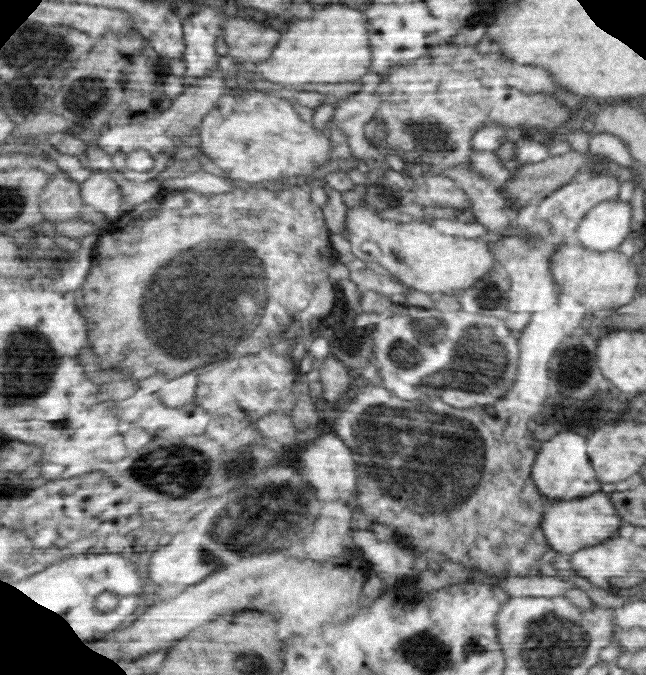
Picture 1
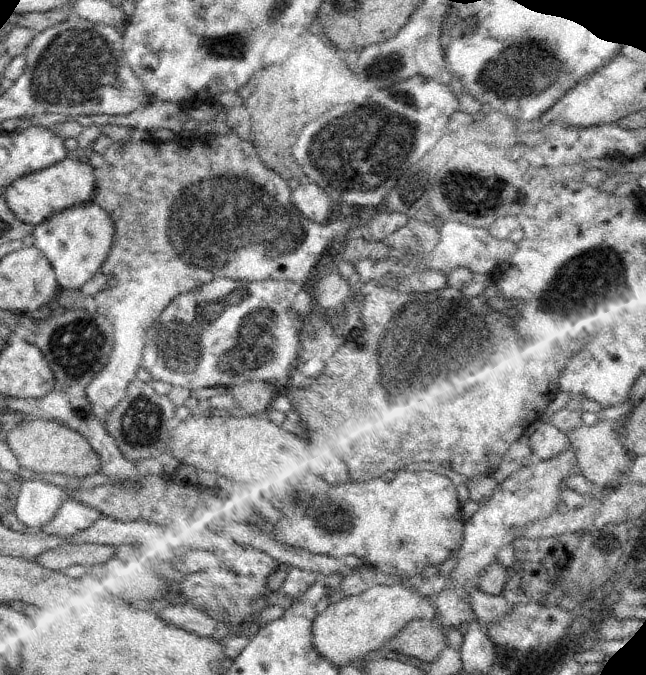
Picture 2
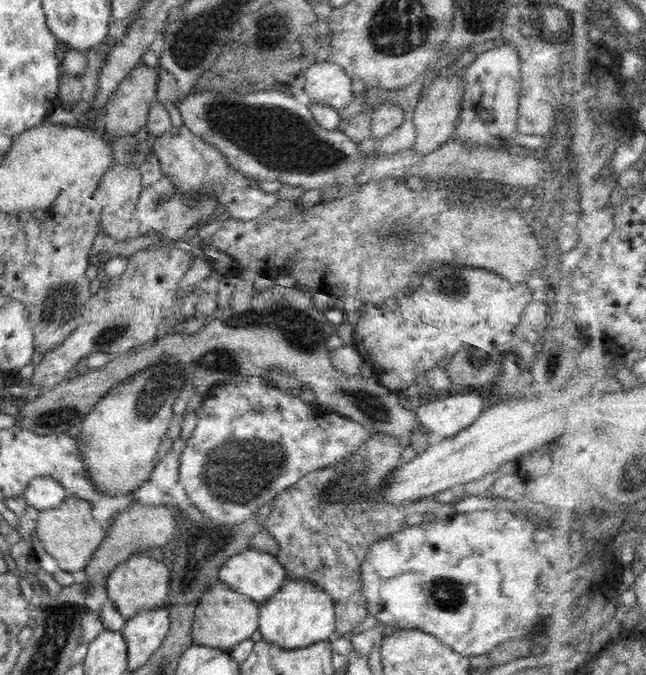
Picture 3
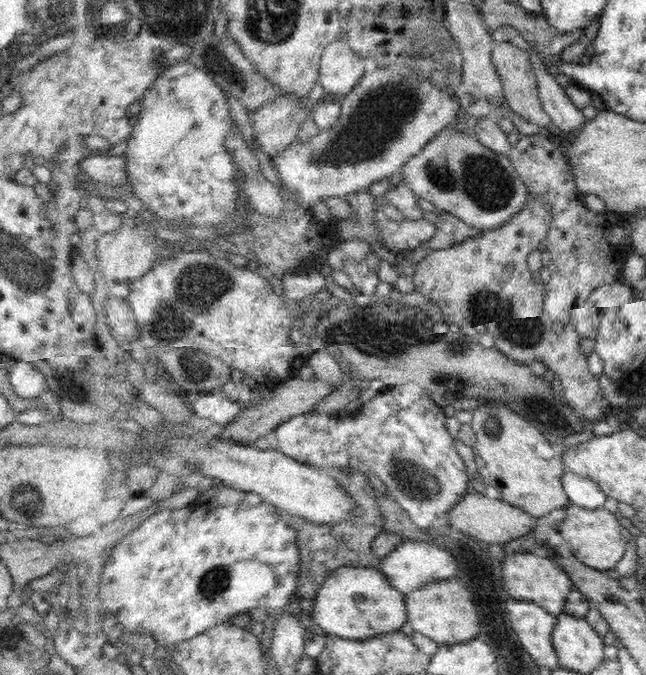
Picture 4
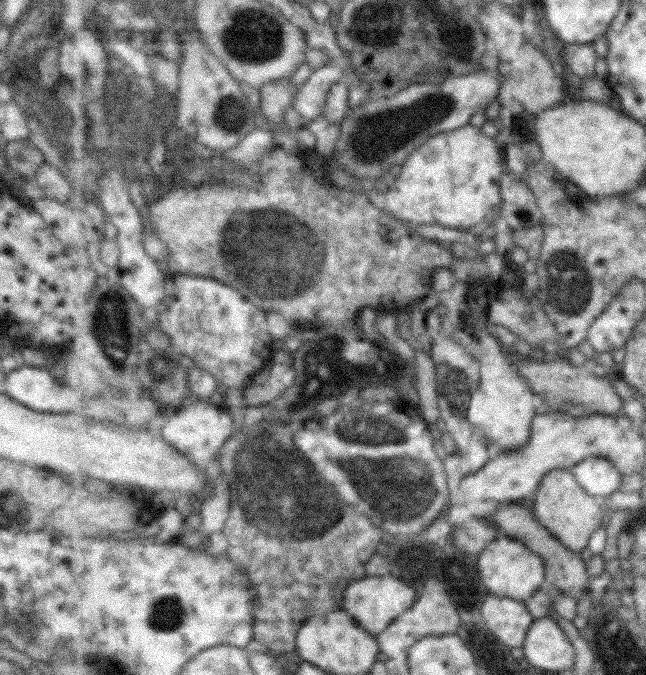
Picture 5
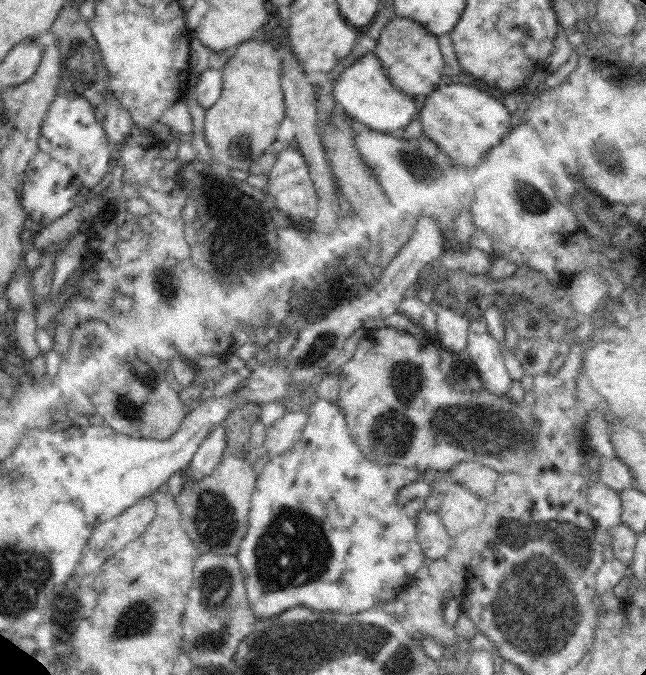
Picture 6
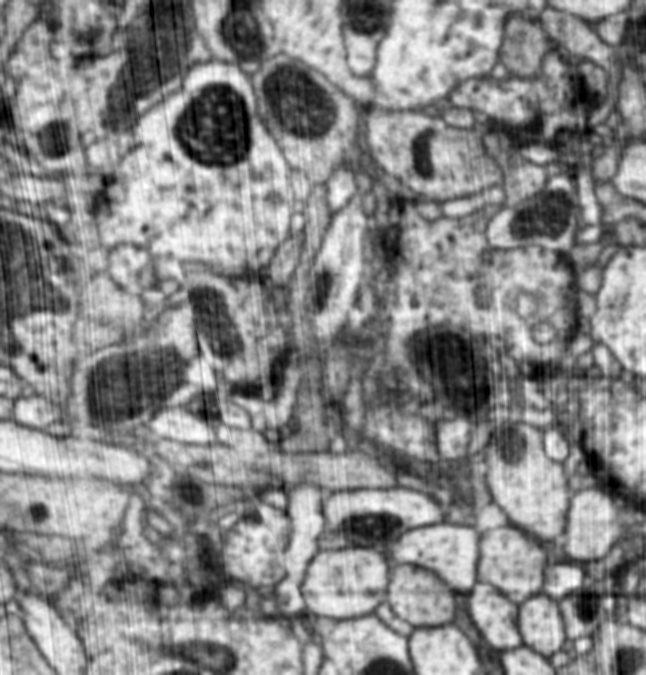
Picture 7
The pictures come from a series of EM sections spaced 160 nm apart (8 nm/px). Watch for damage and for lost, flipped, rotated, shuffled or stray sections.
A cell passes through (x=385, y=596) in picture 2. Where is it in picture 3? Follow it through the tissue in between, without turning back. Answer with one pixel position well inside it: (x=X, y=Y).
(x=49, y=174)

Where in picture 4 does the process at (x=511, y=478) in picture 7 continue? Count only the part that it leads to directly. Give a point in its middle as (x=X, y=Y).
(x=524, y=466)

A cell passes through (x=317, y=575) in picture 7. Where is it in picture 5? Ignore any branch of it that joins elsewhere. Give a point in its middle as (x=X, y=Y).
(x=335, y=642)

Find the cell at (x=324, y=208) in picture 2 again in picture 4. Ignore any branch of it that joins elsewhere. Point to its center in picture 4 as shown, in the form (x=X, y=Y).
(x=216, y=407)

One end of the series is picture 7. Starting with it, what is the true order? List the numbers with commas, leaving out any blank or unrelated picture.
7, 6, 4, 3, 5, 1, 2

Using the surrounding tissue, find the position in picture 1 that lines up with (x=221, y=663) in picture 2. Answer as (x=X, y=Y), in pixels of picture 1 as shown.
(x=468, y=32)

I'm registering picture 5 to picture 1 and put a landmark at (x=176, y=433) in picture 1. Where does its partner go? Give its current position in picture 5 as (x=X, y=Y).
(x=140, y=285)

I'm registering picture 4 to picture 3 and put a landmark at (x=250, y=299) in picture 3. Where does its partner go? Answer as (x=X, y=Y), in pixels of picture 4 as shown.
(x=371, y=313)

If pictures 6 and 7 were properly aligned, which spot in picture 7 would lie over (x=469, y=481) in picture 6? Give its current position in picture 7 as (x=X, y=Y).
(x=125, y=322)

